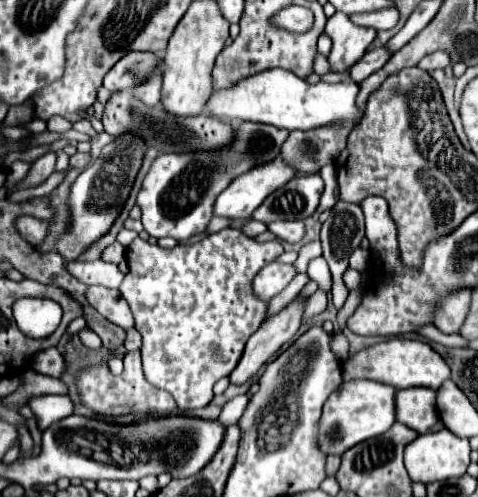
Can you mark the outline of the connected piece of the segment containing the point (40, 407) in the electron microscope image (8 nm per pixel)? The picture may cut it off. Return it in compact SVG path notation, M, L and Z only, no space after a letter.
M37 396L29 400L29 408L33 410L37 418L39 432L43 432L47 426L59 422L61 418L67 418L73 412L73 404L69 396Z

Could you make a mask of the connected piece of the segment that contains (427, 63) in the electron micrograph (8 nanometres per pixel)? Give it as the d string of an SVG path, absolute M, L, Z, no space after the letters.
M433 52L433 54L427 54L417 66L419 68L423 68L425 72L433 72L433 70L437 70L437 68L445 68L445 66L449 66L451 64L451 60L449 60L449 54L447 52Z

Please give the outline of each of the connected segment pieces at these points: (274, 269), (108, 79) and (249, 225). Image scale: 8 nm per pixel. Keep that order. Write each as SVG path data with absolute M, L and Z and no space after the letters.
M271 262L267 264L255 278L253 278L253 292L259 300L269 302L279 292L285 290L285 286L293 280L295 270L291 264L279 264Z
M129 52L107 72L103 86L109 92L131 90L135 84L143 82L157 64L159 56L153 52Z
M250 220L246 221L242 231L249 237L255 238L267 230L267 226L259 221Z

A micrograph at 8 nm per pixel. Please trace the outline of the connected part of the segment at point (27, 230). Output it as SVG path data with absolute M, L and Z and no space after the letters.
M31 216L17 218L17 230L33 246L37 246L37 244L43 242L43 238L47 234L47 226L49 224L45 220L37 220L37 218L31 218Z

